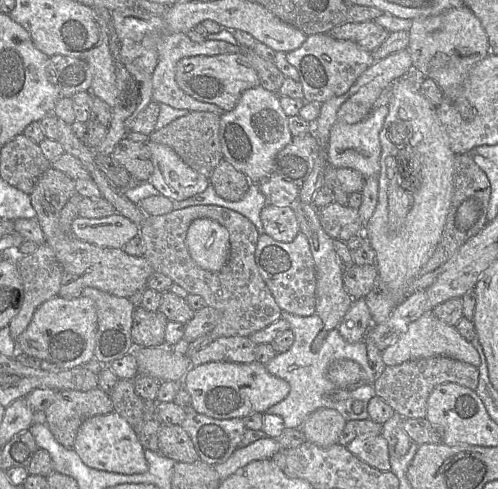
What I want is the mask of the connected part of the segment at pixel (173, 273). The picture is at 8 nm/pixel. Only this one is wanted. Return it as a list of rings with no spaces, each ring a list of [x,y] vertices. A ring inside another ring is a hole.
[[[197,205],[173,210],[168,214],[147,216],[140,225],[139,236],[144,246],[144,257],[153,270],[169,277],[173,283],[184,288],[189,294],[200,295],[207,306],[220,312],[220,320],[209,332],[213,340],[220,337],[250,336],[281,318],[282,310],[276,303],[271,291],[258,270],[255,251],[259,233],[255,225],[242,214],[228,208],[215,205]],[[199,218],[209,218],[217,221],[229,232],[230,256],[227,263],[219,271],[208,271],[199,267],[192,259],[186,246],[186,236],[190,224]]]

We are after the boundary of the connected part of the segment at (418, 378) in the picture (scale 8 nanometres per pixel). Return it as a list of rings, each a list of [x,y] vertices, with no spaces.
[[[434,356],[386,366],[372,386],[376,396],[384,400],[402,418],[424,418],[428,397],[435,386],[442,383],[457,383],[475,391],[478,381],[478,367],[446,356]]]

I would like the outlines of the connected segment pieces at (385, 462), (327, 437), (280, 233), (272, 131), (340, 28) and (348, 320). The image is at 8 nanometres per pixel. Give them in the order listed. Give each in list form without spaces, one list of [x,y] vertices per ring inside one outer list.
[[[381,436],[356,438],[346,445],[356,457],[381,471],[391,469],[390,452],[387,441]]]
[[[320,408],[312,412],[300,427],[307,441],[329,447],[337,444],[347,420],[337,410]]]
[[[267,203],[260,214],[264,233],[276,241],[292,242],[300,232],[293,206],[277,206]]]
[[[262,85],[245,90],[234,109],[221,115],[219,136],[223,159],[231,163],[236,170],[244,173],[251,183],[254,184],[259,184],[273,174],[273,164],[276,155],[292,139],[288,125],[288,116],[281,107],[280,96],[278,93],[265,89]]]
[[[346,21],[332,28],[328,34],[338,40],[352,41],[371,52],[387,39],[390,32],[374,21]]]
[[[356,299],[343,316],[337,329],[350,343],[363,340],[372,326],[372,317],[364,299]]]

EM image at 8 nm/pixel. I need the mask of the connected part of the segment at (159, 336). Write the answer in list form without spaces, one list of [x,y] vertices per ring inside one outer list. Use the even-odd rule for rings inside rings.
[[[137,306],[133,312],[131,339],[134,347],[153,347],[165,344],[166,316],[157,311],[149,311]]]

